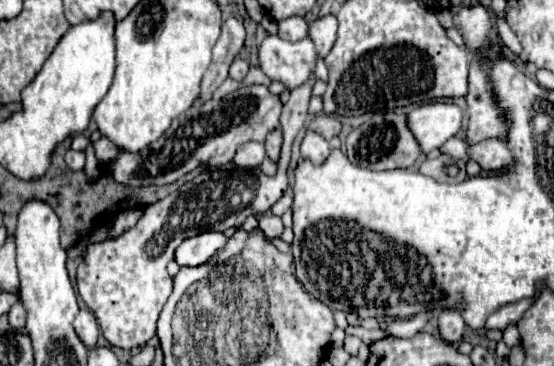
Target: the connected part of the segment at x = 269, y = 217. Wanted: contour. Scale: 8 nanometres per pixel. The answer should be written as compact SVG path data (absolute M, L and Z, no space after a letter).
M262 213L258 215L258 225L260 229L264 231L264 235L268 239L274 239L274 237L280 237L282 231L284 231L284 225L282 225L282 219L272 215L272 213Z

